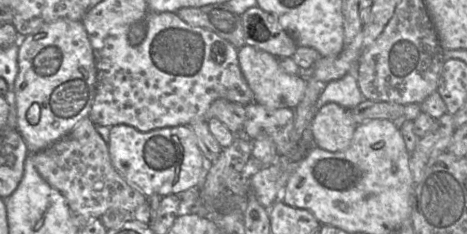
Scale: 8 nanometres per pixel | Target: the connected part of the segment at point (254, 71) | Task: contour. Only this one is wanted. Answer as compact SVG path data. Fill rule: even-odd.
M244 45L238 50L241 72L253 92L255 103L269 109L294 109L300 103L306 88L306 81L297 75L286 73L279 65L279 59L258 48Z

